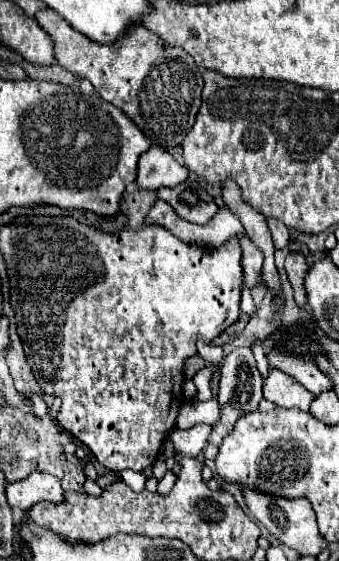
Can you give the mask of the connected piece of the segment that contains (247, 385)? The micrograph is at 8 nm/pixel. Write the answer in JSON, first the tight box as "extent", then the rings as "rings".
{"extent":[209,347,263,445],"rings":[[[239,347],[235,349],[233,353],[227,355],[223,367],[221,367],[221,383],[219,383],[219,393],[217,393],[217,401],[219,401],[219,409],[221,409],[221,415],[219,415],[219,425],[215,423],[213,425],[213,431],[209,435],[209,443],[213,445],[221,445],[221,441],[233,431],[233,425],[239,417],[243,417],[245,413],[251,413],[257,409],[263,393],[261,393],[261,387],[263,387],[263,379],[257,371],[257,365],[255,365],[255,357],[253,357],[253,351],[247,349],[247,347]]]}

